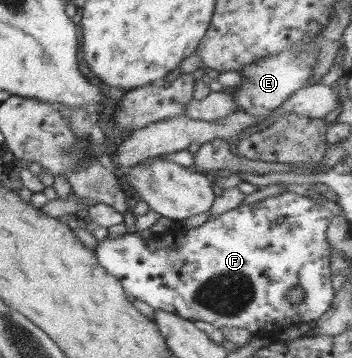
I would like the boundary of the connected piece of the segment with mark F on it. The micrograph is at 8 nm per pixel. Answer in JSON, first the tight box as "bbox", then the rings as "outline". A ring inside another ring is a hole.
{"bbox":[92,191,336,335],"outline":[[[287,191],[258,201],[257,203],[252,203],[252,205],[244,205],[241,203],[236,209],[225,211],[218,215],[218,217],[208,219],[207,222],[204,222],[196,228],[174,233],[174,237],[170,232],[162,235],[154,235],[149,240],[142,240],[138,233],[125,234],[117,239],[107,237],[97,241],[96,249],[92,251],[95,253],[96,261],[100,263],[100,267],[108,274],[111,274],[116,280],[120,281],[128,297],[144,301],[144,303],[147,303],[155,311],[162,310],[162,312],[170,312],[192,322],[200,320],[212,324],[219,329],[234,327],[247,330],[253,335],[254,333],[274,333],[276,335],[276,333],[280,333],[286,327],[296,325],[296,323],[315,323],[332,305],[336,291],[333,289],[331,281],[332,272],[329,261],[331,257],[331,246],[327,240],[327,229],[334,216],[328,208],[317,204],[312,198]],[[291,287],[303,288],[304,301],[302,303],[293,305],[286,299],[286,294],[288,294],[290,291],[289,288]]]}

